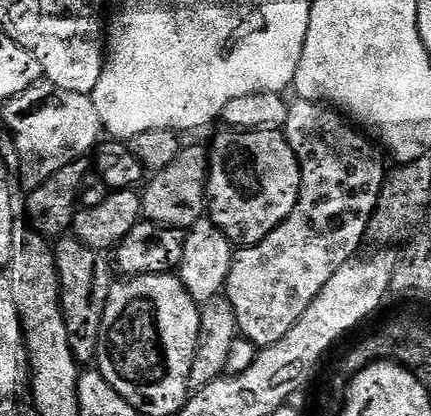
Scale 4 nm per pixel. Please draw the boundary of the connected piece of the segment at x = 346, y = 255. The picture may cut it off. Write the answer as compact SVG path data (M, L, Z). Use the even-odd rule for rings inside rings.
M301 99L291 100L288 104L288 123L284 132L288 143L292 147L292 151L296 155L298 165L302 169L302 182L298 192L298 202L296 207L292 207L292 215L288 215L288 219L284 223L277 225L260 243L247 245L235 252L224 290L224 296L232 303L232 311L236 311L236 323L238 324L239 334L245 340L257 345L259 350L272 347L272 343L280 343L280 339L284 339L284 335L288 335L288 331L292 331L292 327L296 327L296 323L300 323L300 315L304 315L304 311L308 311L308 307L312 307L312 299L316 299L316 295L320 295L320 291L324 291L328 279L332 279L332 275L336 275L336 271L340 271L340 267L344 267L344 263L355 260L357 253L354 252L361 247L362 241L365 242L367 240L366 228L376 211L382 184L384 184L388 176L388 168L386 169L385 163L382 162L383 154L376 148L375 142L365 132L355 128L337 109L329 105L316 101L303 101Z

